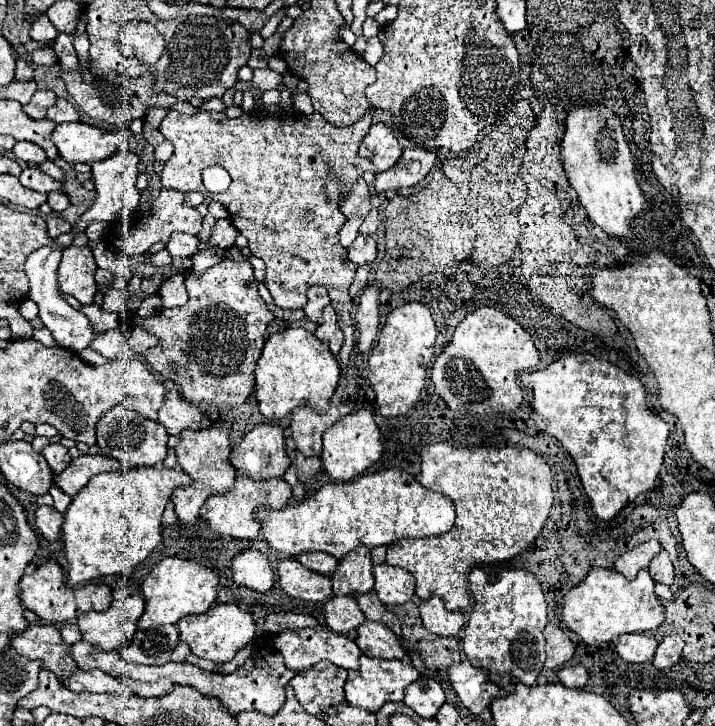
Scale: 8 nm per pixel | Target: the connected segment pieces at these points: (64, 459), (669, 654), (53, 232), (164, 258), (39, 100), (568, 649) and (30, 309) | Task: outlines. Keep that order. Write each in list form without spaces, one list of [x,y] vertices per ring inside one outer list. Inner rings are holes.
[[[60,443],[58,445],[48,445],[44,451],[42,451],[42,455],[46,457],[46,461],[48,461],[48,465],[50,465],[50,469],[54,471],[54,473],[62,473],[68,465],[70,465],[70,455],[68,455],[68,449],[66,447],[62,447]]]
[[[664,635],[656,655],[654,655],[654,667],[656,669],[668,669],[672,665],[676,665],[682,659],[682,649],[684,649],[684,641],[676,635]]]
[[[60,215],[48,217],[48,233],[50,233],[50,237],[58,237],[62,233],[68,233],[68,229],[72,229],[72,225],[66,219],[62,219]]]
[[[166,248],[149,257],[149,260],[146,259],[146,263],[156,265],[157,267],[168,266],[171,264],[171,262],[172,257]]]
[[[36,91],[32,101],[28,105],[24,105],[24,113],[32,119],[44,119],[48,107],[56,101],[54,91]]]
[[[554,623],[546,625],[544,637],[546,637],[546,655],[548,655],[544,667],[556,669],[574,657],[574,643],[558,625]]]
[[[30,299],[22,301],[22,305],[20,305],[18,309],[20,309],[20,315],[22,315],[26,321],[32,321],[34,317],[38,317],[38,307],[36,307],[36,303],[30,301]]]

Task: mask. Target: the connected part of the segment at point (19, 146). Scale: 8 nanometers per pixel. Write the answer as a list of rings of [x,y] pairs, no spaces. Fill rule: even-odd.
[[[18,141],[14,145],[12,153],[16,155],[16,159],[20,159],[20,161],[24,161],[28,165],[38,165],[38,163],[42,163],[46,159],[46,153],[38,145],[28,143],[28,141]]]

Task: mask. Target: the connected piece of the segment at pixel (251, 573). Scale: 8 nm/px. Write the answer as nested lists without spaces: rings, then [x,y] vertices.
[[[242,551],[232,559],[232,579],[256,593],[268,593],[274,587],[274,571],[260,551]]]

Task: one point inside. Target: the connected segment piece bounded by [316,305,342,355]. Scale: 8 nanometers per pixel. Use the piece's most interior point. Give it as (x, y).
(328, 330)

